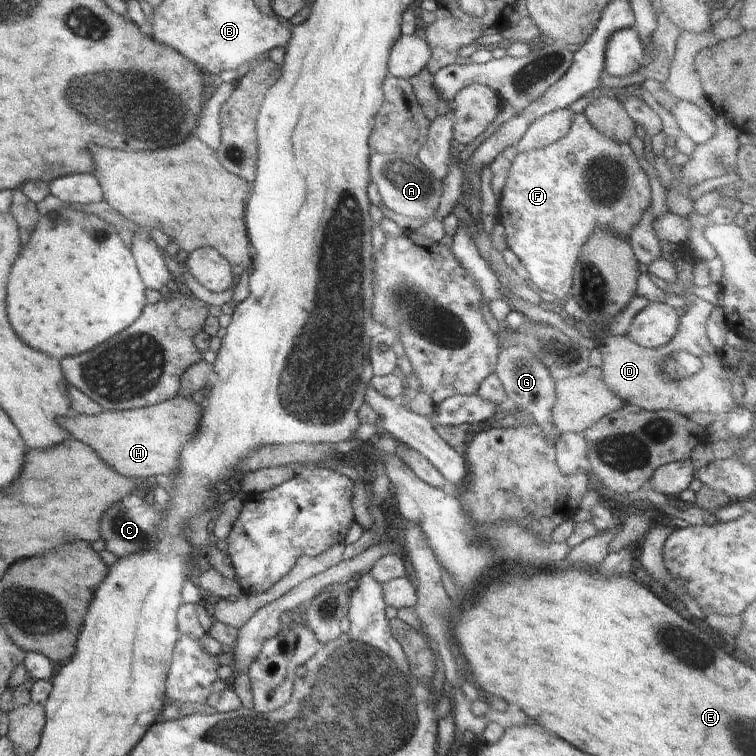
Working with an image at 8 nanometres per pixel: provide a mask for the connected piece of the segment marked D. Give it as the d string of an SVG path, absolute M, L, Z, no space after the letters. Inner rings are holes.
M686 291L685 314L680 317L676 334L660 348L642 348L635 340L626 336L602 336L596 342L598 352L602 354L602 376L606 386L625 403L633 404L641 409L659 411L662 409L680 412L685 417L694 412L710 412L719 416L726 415L733 409L731 375L722 366L722 356L710 344L706 334L706 321L712 312L712 303ZM686 351L697 356L702 362L702 370L694 376L682 380L670 380L662 368L662 360L672 356L674 352Z

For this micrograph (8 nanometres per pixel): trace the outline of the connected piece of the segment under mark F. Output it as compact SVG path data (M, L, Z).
M582 114L574 116L570 132L542 150L520 152L510 168L510 176L498 196L496 219L504 228L508 249L512 250L530 274L529 282L553 294L562 303L572 288L574 266L580 256L580 248L586 244L594 228L606 228L618 236L629 238L634 226L638 226L642 214L652 200L648 172L640 166L632 146L618 142L594 128Z

